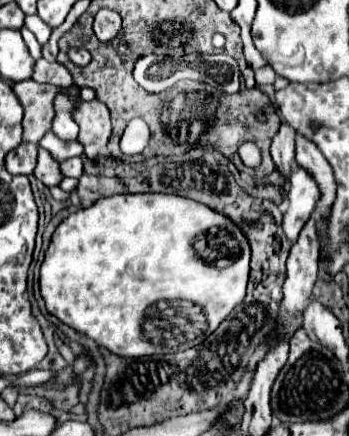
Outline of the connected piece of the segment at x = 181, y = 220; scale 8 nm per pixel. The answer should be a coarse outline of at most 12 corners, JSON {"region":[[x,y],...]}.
{"region":[[175,193],[69,215],[47,311],[115,355],[199,345],[251,247]]}

